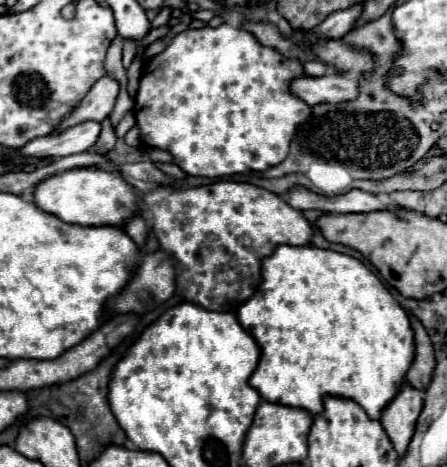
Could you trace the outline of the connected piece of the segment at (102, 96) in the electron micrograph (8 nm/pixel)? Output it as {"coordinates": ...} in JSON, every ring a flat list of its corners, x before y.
{"coordinates":[[104,75,102,79,98,79,92,85,92,89,86,93,86,97,80,101,80,105,56,125,56,129,52,133,60,133,60,131,64,131,68,127,74,127,74,125,80,125,84,121,102,121,102,119,106,119,114,109,118,91,120,91,118,81]]}

